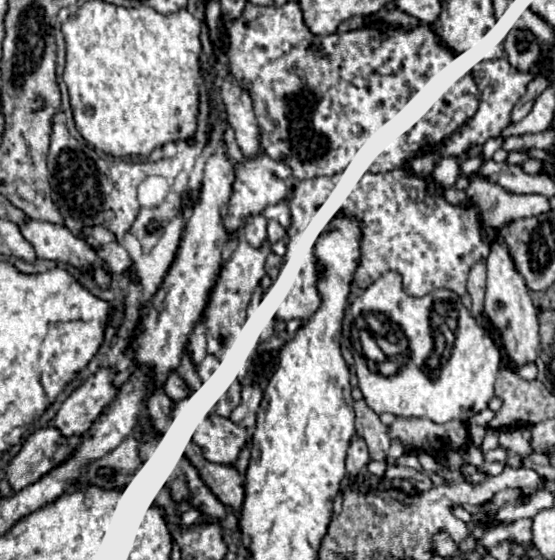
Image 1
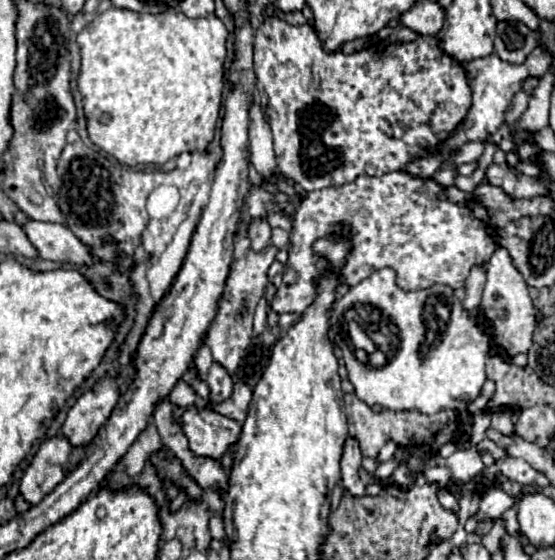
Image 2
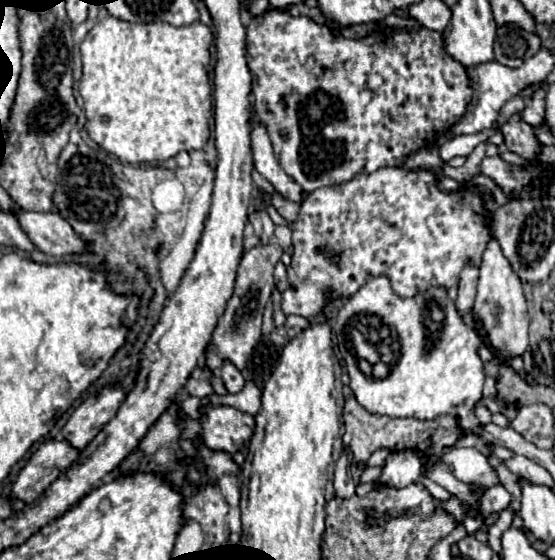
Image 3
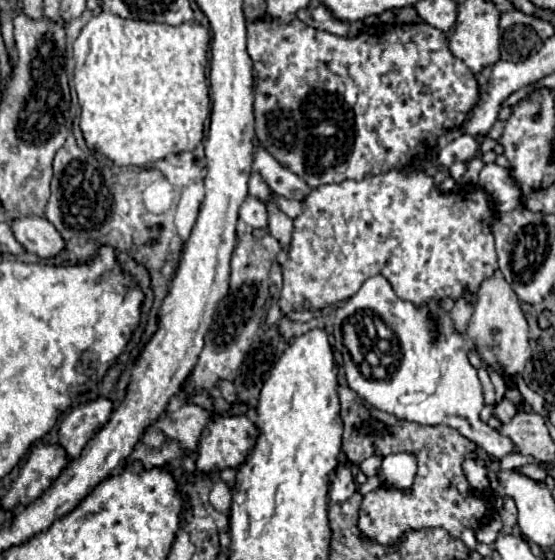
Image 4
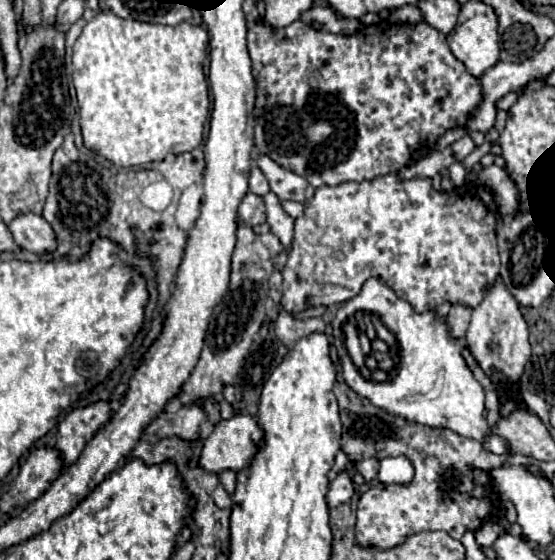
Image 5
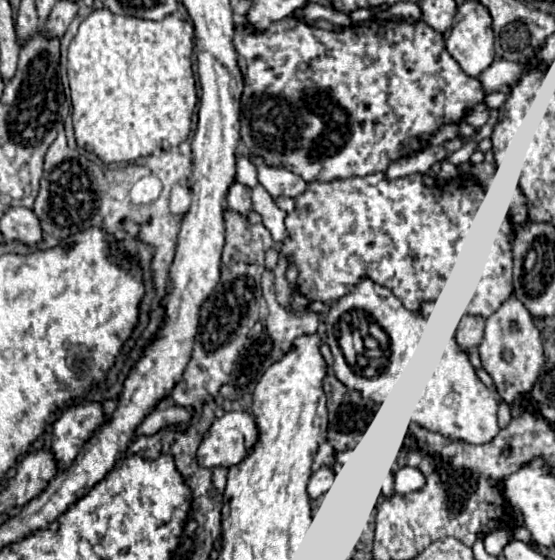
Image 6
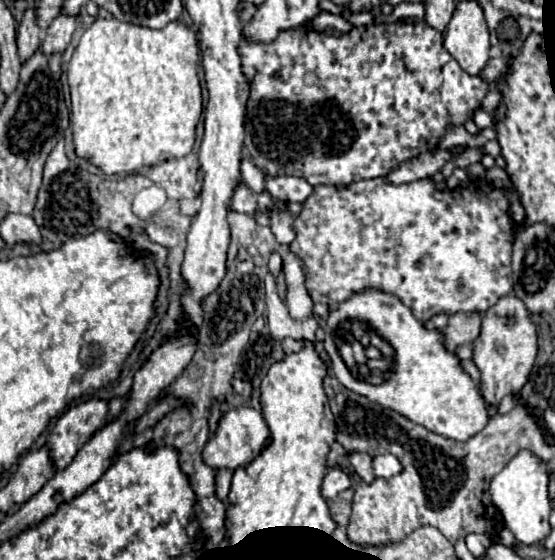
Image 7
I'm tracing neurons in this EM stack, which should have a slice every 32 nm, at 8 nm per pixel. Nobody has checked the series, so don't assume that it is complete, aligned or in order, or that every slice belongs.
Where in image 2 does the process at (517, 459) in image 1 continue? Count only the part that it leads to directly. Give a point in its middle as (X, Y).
(501, 423)

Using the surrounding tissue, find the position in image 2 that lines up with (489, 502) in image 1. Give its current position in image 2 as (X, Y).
(479, 491)

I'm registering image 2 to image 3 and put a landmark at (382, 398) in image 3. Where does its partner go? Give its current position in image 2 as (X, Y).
(382, 391)

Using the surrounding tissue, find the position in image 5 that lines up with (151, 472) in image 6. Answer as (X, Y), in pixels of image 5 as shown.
(154, 474)

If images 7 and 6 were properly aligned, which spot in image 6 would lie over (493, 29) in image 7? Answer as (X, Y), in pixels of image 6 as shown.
(499, 35)

